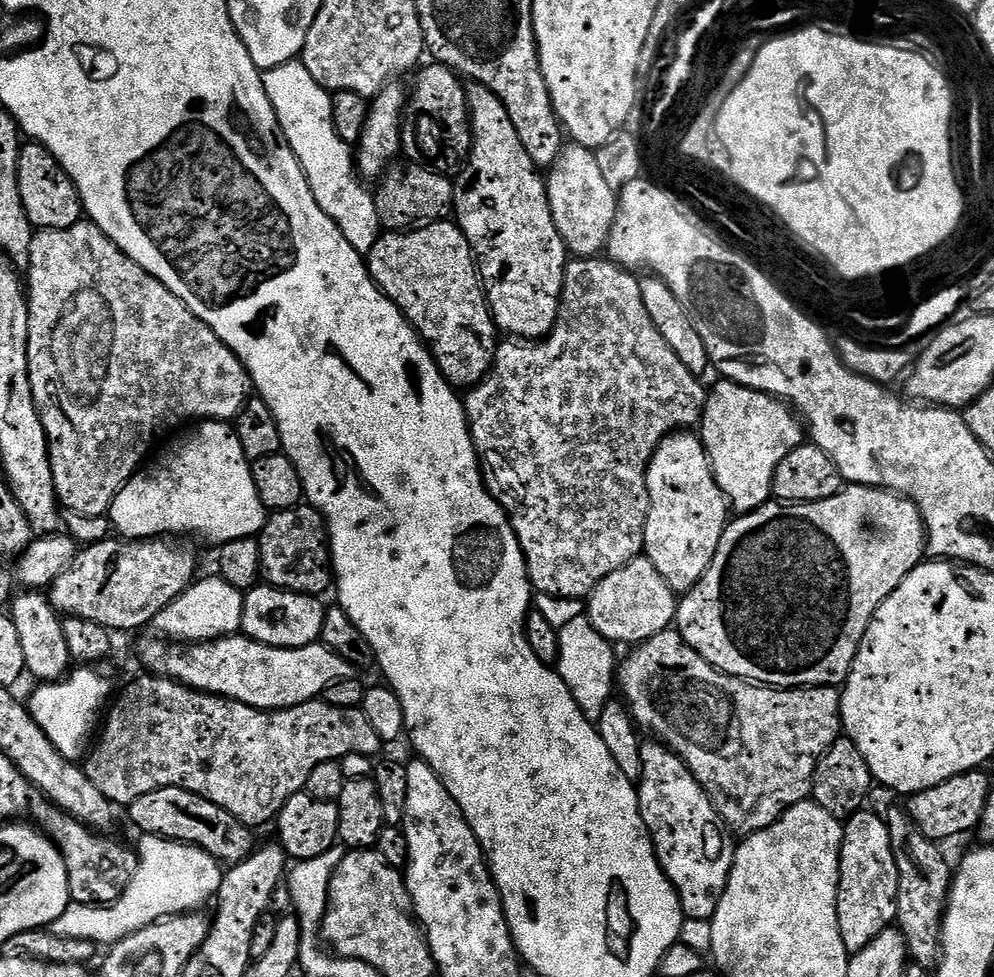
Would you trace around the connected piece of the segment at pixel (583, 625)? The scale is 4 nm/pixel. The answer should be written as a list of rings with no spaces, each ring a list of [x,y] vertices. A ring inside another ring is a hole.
[[[587,615],[574,618],[557,631],[558,660],[556,669],[581,707],[584,704],[601,704],[611,701],[616,680],[616,657],[611,641],[598,634]]]

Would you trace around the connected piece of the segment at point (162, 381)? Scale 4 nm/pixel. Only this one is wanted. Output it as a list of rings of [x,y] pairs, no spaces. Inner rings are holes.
[[[81,222],[62,230],[46,228],[33,235],[26,269],[26,295],[28,297],[30,386],[44,433],[48,439],[48,457],[50,470],[54,474],[56,498],[64,512],[87,516],[105,515],[111,508],[116,495],[122,490],[122,486],[126,486],[126,482],[141,471],[145,463],[144,455],[151,450],[151,440],[155,436],[162,435],[167,428],[178,427],[183,420],[192,420],[188,422],[235,421],[244,403],[253,395],[252,379],[248,377],[244,363],[220,341],[218,334],[214,334],[210,326],[203,324],[165,284],[158,282],[158,278],[142,270],[142,266],[138,266],[138,262],[131,260],[96,224]]]

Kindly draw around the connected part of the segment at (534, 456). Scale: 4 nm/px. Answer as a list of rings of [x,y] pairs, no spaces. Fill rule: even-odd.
[[[607,258],[569,259],[568,268],[564,271],[560,313],[552,331],[543,340],[535,342],[517,342],[512,338],[505,341],[505,344],[503,341],[497,347],[492,368],[484,379],[467,389],[463,397],[468,429],[480,458],[484,482],[492,497],[504,508],[512,528],[516,531],[533,589],[537,593],[545,592],[551,596],[578,600],[592,593],[598,582],[602,582],[602,578],[614,574],[614,570],[626,566],[629,560],[643,553],[648,517],[648,463],[666,436],[699,425],[700,417],[704,415],[706,388],[700,385],[701,381],[697,376],[690,374],[690,370],[682,366],[682,361],[674,355],[674,350],[670,350],[662,334],[658,334],[658,326],[650,322],[650,314],[646,314],[646,305],[642,303],[639,279],[629,269],[621,268]]]

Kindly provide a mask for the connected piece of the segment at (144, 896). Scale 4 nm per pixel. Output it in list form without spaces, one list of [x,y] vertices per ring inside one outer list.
[[[147,834],[141,835],[140,839],[140,852],[138,848],[138,859],[136,861],[136,868],[132,871],[132,877],[130,882],[126,886],[126,890],[121,894],[118,899],[116,899],[112,904],[73,904],[69,903],[66,906],[66,910],[62,910],[61,916],[52,923],[50,926],[50,931],[56,936],[61,936],[62,938],[78,938],[79,940],[85,940],[91,944],[97,946],[111,946],[117,944],[122,938],[126,938],[130,934],[134,934],[138,930],[142,930],[146,926],[150,926],[154,922],[158,922],[162,918],[167,916],[181,916],[184,912],[194,912],[203,909],[204,903],[211,901],[215,897],[216,892],[220,889],[220,883],[224,877],[225,869],[219,864],[215,858],[210,854],[206,854],[200,848],[195,848],[193,844],[179,844],[176,840],[163,840],[160,836],[150,836]]]

